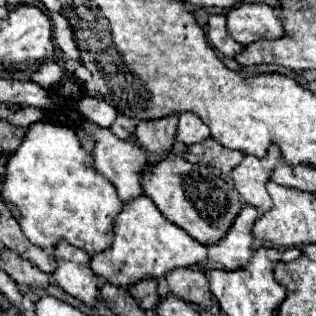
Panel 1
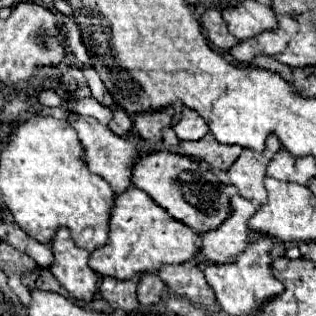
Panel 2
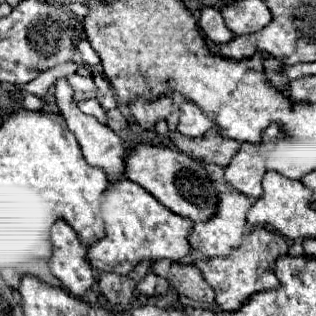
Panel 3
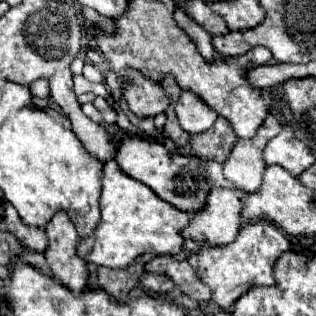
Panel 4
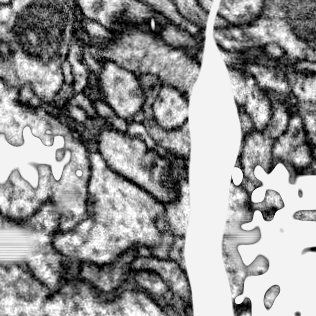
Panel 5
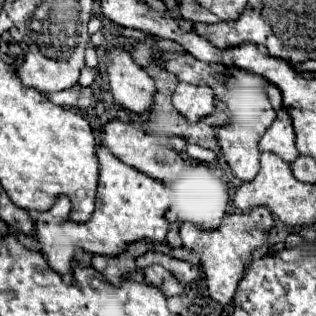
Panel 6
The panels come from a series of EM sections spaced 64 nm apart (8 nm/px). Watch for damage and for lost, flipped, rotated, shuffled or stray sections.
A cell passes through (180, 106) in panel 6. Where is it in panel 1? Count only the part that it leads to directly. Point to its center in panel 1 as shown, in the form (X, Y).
(192, 131)

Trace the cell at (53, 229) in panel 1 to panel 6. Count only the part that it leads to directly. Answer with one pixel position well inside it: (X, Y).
(39, 152)

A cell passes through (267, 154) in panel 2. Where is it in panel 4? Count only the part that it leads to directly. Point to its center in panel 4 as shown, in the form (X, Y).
(245, 168)

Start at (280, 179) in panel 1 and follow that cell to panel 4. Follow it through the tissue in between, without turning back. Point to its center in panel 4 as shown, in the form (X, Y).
(288, 151)

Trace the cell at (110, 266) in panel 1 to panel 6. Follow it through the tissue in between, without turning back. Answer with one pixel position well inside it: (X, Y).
(130, 208)

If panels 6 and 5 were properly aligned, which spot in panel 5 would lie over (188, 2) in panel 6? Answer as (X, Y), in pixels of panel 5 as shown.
(185, 2)

